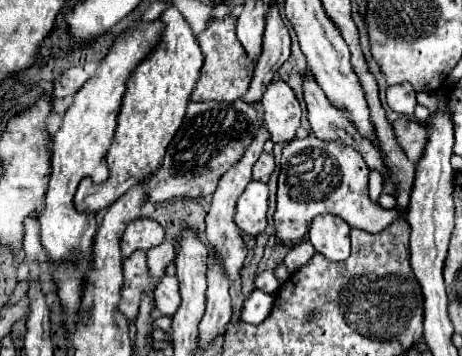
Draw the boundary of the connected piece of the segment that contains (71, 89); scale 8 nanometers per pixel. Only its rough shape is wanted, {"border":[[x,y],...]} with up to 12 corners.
{"border":[[82,66],[68,68],[54,80],[54,96],[76,94],[88,74]]}

